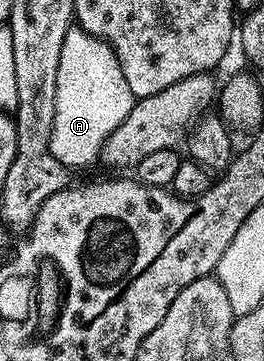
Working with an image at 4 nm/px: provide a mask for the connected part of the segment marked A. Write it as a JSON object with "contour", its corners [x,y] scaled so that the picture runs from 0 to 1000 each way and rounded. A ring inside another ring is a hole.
{"contour":[[[273,75],[258,97],[242,97],[242,130],[227,141],[227,197],[212,219],[220,368],[197,368],[189,388],[197,429],[265,474],[341,457],[356,443],[367,449],[386,399],[470,341],[511,277],[409,116]]]}

